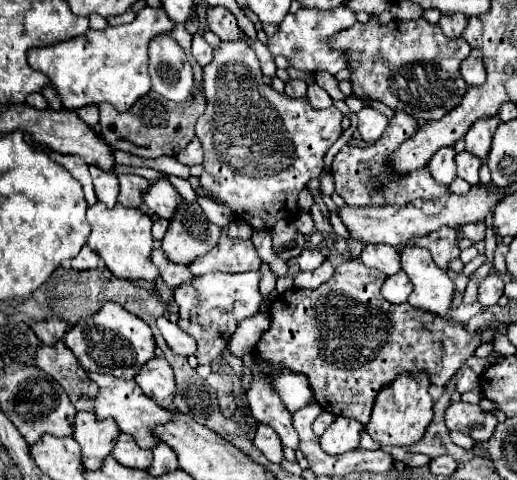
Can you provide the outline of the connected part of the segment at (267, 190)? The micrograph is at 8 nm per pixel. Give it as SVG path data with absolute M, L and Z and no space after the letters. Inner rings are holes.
M242 39L238 41L222 41L220 47L214 51L214 59L208 67L204 67L204 97L208 101L206 105L206 113L198 119L196 123L196 137L200 139L202 147L204 147L204 171L200 175L200 189L196 191L198 197L204 197L204 199L214 199L216 203L220 205L226 205L240 221L248 223L254 231L270 231L276 221L294 221L296 215L298 215L298 193L306 187L306 183L312 179L312 177L318 177L322 173L322 167L324 167L324 155L326 151L330 149L330 145L334 141L338 141L342 137L342 111L336 109L336 107L328 107L328 109L314 109L306 97L300 97L300 99L290 99L286 93L278 93L272 89L272 85L266 85L262 81L262 71L260 71L260 63L256 57L253 49L250 49Z

